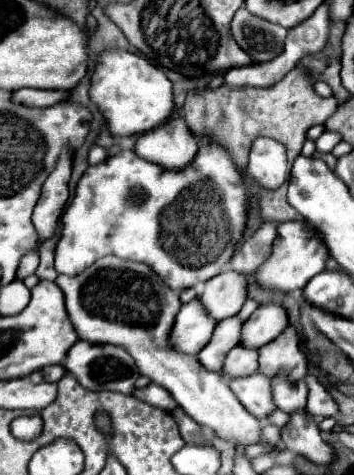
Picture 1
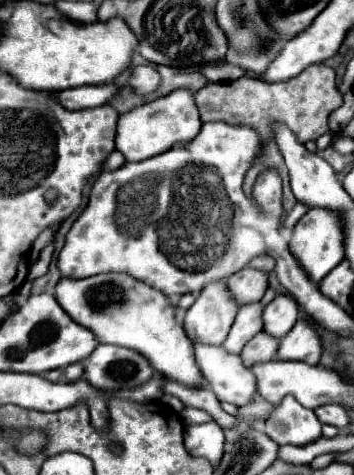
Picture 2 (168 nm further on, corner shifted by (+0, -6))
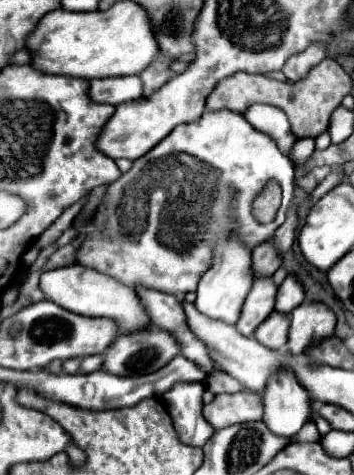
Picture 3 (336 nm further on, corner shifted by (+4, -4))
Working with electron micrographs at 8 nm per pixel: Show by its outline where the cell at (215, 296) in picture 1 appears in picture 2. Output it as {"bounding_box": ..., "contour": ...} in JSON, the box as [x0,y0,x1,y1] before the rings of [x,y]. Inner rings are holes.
{"bounding_box":[227,267,269,305],"contour":[[[243,267],[235,275],[231,275],[227,279],[227,283],[229,283],[229,289],[233,291],[237,303],[247,305],[247,303],[253,303],[253,301],[261,301],[263,293],[269,287],[267,279],[269,279],[269,273],[257,271],[253,267]]]}

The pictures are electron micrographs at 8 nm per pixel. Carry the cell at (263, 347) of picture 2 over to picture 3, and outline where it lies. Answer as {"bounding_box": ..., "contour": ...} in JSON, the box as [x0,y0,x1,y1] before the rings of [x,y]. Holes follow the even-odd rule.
{"bounding_box":[253,311,289,349],"contour":[[[273,311],[253,333],[253,337],[269,347],[269,349],[281,349],[287,343],[287,329],[289,329],[289,317]]]}

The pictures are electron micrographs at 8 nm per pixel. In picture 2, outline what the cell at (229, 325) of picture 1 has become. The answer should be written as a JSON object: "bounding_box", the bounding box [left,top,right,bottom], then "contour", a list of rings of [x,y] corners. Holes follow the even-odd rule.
{"bounding_box":[223,303,263,353],"contour":[[[247,303],[239,309],[237,317],[235,317],[235,323],[223,343],[223,347],[231,353],[241,353],[241,349],[245,347],[245,343],[255,337],[261,329],[263,329],[263,319],[261,319],[261,313],[263,313],[263,303]]]}

